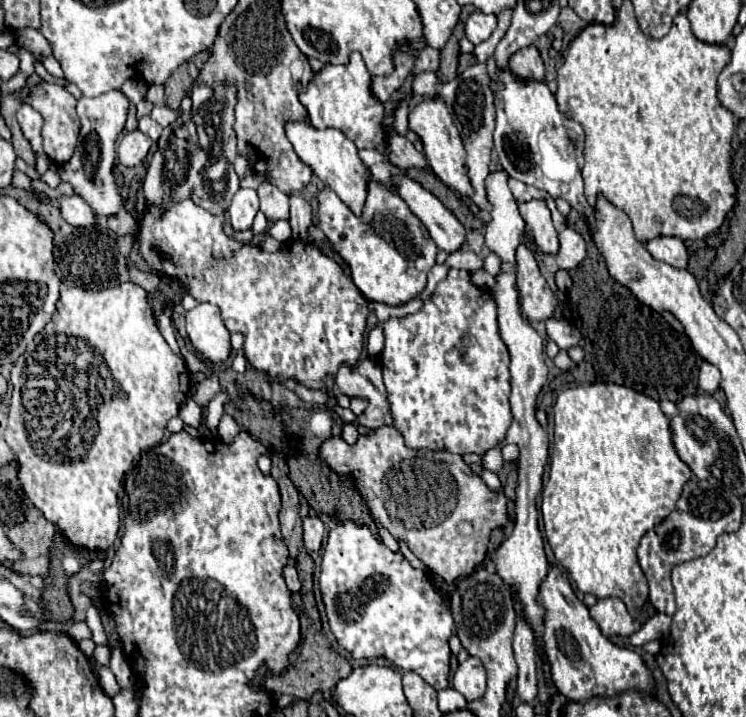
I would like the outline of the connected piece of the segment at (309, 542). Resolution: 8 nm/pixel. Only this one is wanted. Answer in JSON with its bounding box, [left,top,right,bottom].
[303,515,325,551]

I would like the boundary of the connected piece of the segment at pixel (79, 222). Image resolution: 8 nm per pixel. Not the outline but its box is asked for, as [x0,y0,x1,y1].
[61,195,95,227]

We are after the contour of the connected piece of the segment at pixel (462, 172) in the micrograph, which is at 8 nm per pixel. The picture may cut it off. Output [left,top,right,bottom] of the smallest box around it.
[409,99,473,197]

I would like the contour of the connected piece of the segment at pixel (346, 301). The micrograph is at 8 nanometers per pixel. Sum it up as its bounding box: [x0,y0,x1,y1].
[139,199,369,389]

